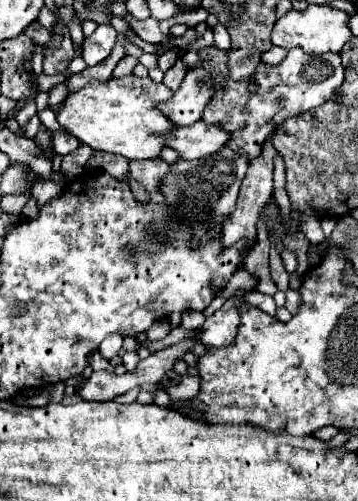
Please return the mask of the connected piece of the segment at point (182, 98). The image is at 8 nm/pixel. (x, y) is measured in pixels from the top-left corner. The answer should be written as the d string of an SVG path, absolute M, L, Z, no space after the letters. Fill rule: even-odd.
M201 68L187 70L181 88L171 100L159 104L163 114L177 126L191 126L203 116L203 108L211 102L211 80Z

